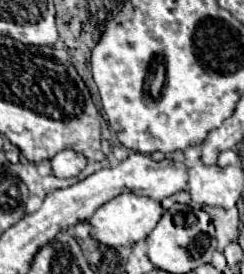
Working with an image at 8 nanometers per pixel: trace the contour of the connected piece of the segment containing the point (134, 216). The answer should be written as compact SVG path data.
M120 194L116 198L112 198L110 202L102 204L94 216L90 218L90 226L92 226L92 236L112 248L118 246L132 246L140 240L144 240L154 226L158 224L158 220L162 218L164 208L160 206L160 202L148 198L148 196L136 196L136 194Z

